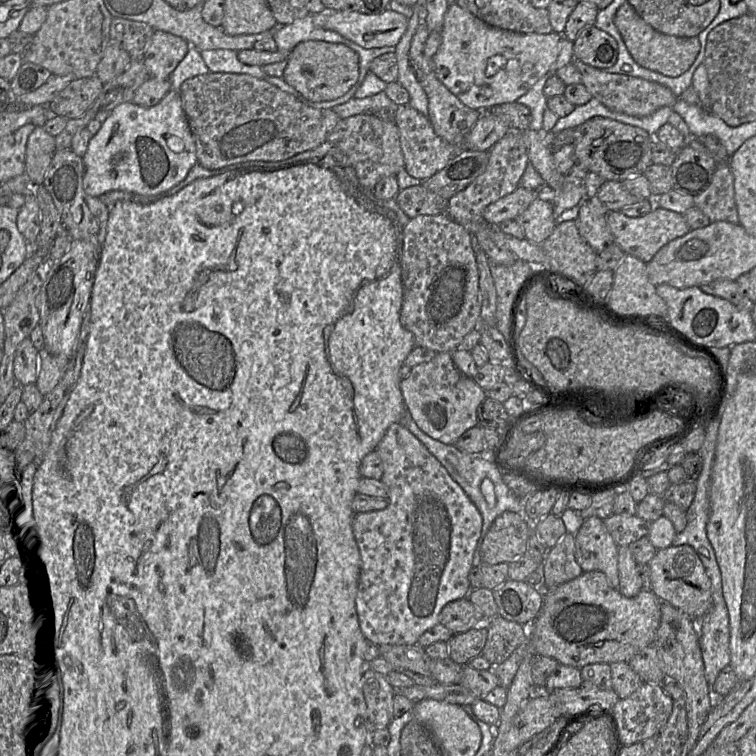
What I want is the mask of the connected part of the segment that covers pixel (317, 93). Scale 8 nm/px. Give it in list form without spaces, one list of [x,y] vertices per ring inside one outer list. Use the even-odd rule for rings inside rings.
[[[319,40],[298,43],[287,58],[283,79],[306,99],[335,100],[346,94],[359,77],[359,55],[348,46]]]

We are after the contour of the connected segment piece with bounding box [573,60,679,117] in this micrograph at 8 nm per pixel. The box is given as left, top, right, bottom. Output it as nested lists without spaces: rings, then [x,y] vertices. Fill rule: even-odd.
[[[573,60],[574,66],[582,75],[582,83],[591,95],[608,109],[634,117],[645,117],[661,107],[673,107],[679,99],[668,87],[626,74],[608,73],[594,68],[580,60]]]

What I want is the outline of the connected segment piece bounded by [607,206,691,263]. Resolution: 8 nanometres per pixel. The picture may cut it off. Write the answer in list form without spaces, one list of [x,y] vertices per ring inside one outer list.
[[[658,206],[641,217],[628,217],[621,211],[611,211],[607,215],[607,222],[614,242],[620,246],[624,253],[635,256],[645,263],[650,262],[664,245],[686,235],[691,230],[684,214]]]

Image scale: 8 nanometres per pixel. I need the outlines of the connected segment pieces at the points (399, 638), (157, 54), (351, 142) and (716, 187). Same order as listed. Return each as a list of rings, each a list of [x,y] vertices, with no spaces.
[[[400,422],[389,426],[384,436],[378,443],[375,451],[382,461],[383,474],[381,481],[387,487],[386,508],[377,511],[360,513],[354,516],[352,524],[353,537],[360,555],[360,574],[355,598],[356,612],[362,634],[372,643],[379,645],[414,645],[418,644],[419,637],[428,629],[439,623],[439,615],[443,607],[455,600],[467,597],[471,584],[469,572],[473,567],[472,560],[477,541],[482,529],[482,516],[475,504],[470,500],[461,486],[453,480],[444,466],[433,456],[422,442],[413,435]]]
[[[155,30],[142,58],[149,78],[169,79],[170,74],[186,56],[190,46],[179,36]]]
[[[357,114],[340,119],[326,138],[341,149],[353,167],[359,184],[373,190],[377,182],[387,176],[396,176],[404,169],[404,157],[400,146],[399,130],[392,121],[386,121],[374,114]]]
[[[729,163],[717,164],[709,187],[694,196],[694,207],[706,215],[711,222],[726,221],[739,224],[734,177]]]

